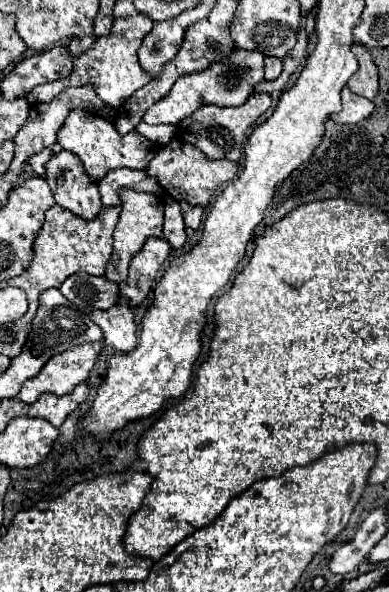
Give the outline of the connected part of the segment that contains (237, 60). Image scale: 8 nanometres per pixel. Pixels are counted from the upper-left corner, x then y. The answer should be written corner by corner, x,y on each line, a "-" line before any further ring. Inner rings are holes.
236,48
232,52
232,56
226,58
224,62
212,64
210,68
206,68
202,72
188,74
188,76
176,80
172,90
144,114
144,122
178,124
182,118
190,116
194,110
198,110
200,106
206,106
206,104
220,104
220,106
244,104
250,98
250,94
254,92
254,86
262,80
264,80
264,54
260,54
258,50

